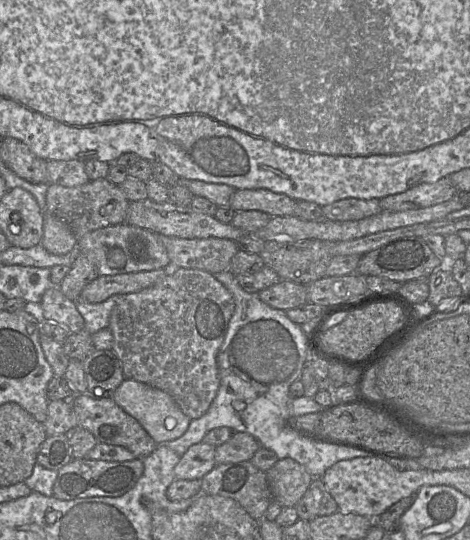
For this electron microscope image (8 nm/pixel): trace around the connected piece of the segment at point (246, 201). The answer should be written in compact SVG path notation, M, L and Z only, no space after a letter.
M238 189L231 197L230 207L235 211L261 211L271 217L294 216L297 201L267 189Z

